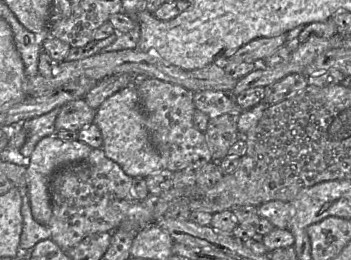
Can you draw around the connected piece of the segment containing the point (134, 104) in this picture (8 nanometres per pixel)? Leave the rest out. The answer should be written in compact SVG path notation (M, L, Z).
M136 85L124 87L107 98L96 110L93 122L101 131L105 155L116 162L128 176L146 178L163 169L161 157L149 138Z

